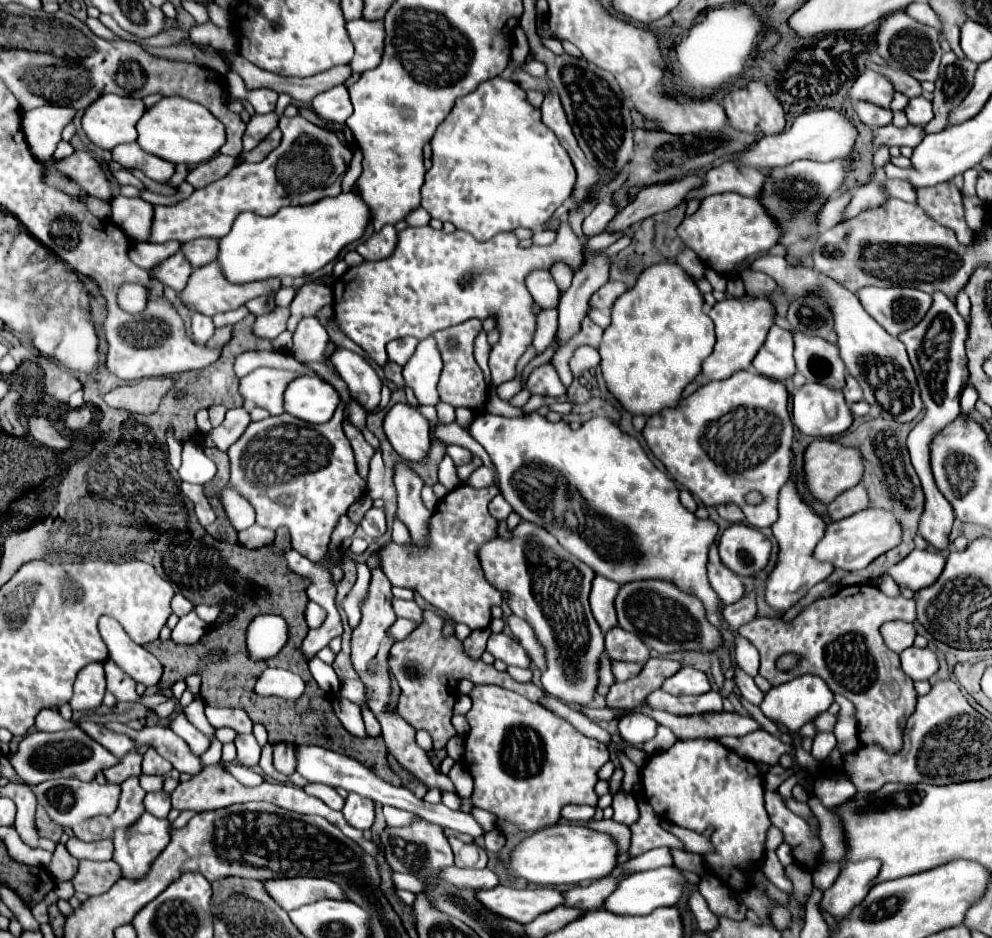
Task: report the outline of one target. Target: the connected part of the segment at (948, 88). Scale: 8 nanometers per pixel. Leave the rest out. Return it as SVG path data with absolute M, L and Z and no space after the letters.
M946 52L942 56L942 62L940 62L940 76L936 80L936 90L934 90L934 118L924 126L926 132L940 132L948 126L948 112L950 108L958 106L966 94L970 92L972 88L972 80L974 80L974 70L976 70L976 64L970 62L968 58L958 58L954 52Z

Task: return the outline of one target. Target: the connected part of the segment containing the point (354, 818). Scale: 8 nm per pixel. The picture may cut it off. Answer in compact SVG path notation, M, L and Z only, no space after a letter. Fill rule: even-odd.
M348 792L342 814L350 826L358 830L368 830L374 824L374 802L358 796L356 792Z

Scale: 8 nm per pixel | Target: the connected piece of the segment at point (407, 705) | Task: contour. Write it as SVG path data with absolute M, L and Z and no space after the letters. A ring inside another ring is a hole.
M426 610L424 616L426 616L426 624L418 626L408 638L392 644L388 666L400 684L398 714L414 730L426 730L432 736L434 750L444 748L446 742L456 734L454 726L450 724L450 718L452 718L452 706L456 702L458 682L462 678L478 680L478 684L498 684L506 690L518 692L520 696L532 702L540 702L542 698L546 698L546 692L538 688L534 682L526 682L526 684L516 682L508 676L508 672L498 672L492 664L484 664L482 660L470 660L462 652L462 642L458 642L456 636L450 638L442 636L442 618L436 612Z

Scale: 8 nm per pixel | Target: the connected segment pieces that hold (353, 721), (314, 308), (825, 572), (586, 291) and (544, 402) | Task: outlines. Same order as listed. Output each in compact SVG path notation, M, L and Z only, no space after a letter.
M338 698L338 700L334 702L334 710L338 712L340 722L344 724L344 728L346 728L350 734L360 736L360 738L366 736L366 728L364 728L364 720L362 720L362 710L360 710L356 704L352 704L352 702L346 700L346 698Z
M308 282L304 284L298 292L296 292L296 298L292 300L290 304L290 320L288 320L288 330L294 332L298 322L306 316L316 316L322 306L330 306L334 304L334 298L332 298L332 288L326 288L326 286L320 286L316 282Z
M788 480L788 484L782 488L780 492L780 502L778 502L778 520L772 524L772 532L774 538L778 540L778 560L774 570L768 574L766 578L766 588L764 588L764 600L766 604L784 614L786 610L790 610L800 598L804 598L808 594L808 590L826 580L832 574L832 564L822 564L814 558L810 558L810 552L814 550L814 544L818 544L818 540L822 538L822 532L826 528L826 524L822 522L822 518L818 514L814 514L796 494L796 486L792 480Z
M608 258L586 260L582 272L574 274L572 286L562 294L558 304L558 332L556 332L556 350L574 338L582 326L582 320L588 312L590 296L608 282Z
M532 396L532 398L526 402L526 406L522 406L522 410L530 414L530 412L538 410L540 406L550 406L550 404L554 404L554 398L548 398L548 396Z

